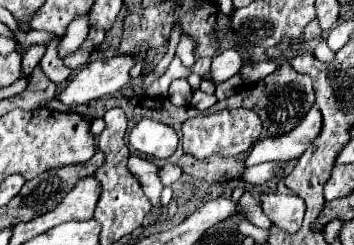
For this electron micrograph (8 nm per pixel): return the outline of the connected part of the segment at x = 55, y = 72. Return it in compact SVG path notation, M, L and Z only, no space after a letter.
M57 35L57 37L53 39L53 43L49 43L47 53L45 53L43 59L41 59L41 67L43 67L45 75L47 75L53 83L57 83L57 85L59 85L59 83L65 83L65 81L69 79L69 75L71 75L71 69L65 67L63 59L59 57L59 51L57 51L61 39L63 39L63 37Z

